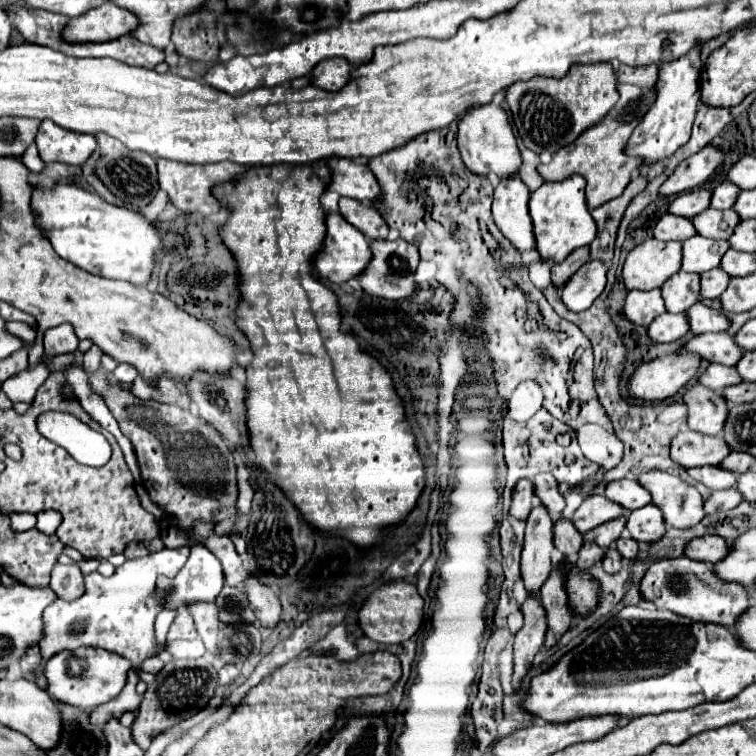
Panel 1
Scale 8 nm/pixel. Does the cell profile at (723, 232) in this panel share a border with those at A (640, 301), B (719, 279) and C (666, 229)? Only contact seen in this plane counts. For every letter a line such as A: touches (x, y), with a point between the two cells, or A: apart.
A: apart
B: apart
C: touches (694, 226)

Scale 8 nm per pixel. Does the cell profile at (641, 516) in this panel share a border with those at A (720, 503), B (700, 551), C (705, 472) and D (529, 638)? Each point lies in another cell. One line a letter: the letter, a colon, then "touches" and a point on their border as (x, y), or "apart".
A: apart
B: apart
C: apart
D: apart

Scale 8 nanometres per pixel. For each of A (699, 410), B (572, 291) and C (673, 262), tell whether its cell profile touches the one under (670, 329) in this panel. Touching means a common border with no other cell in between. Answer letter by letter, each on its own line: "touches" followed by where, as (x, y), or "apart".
A: apart
B: apart
C: apart

